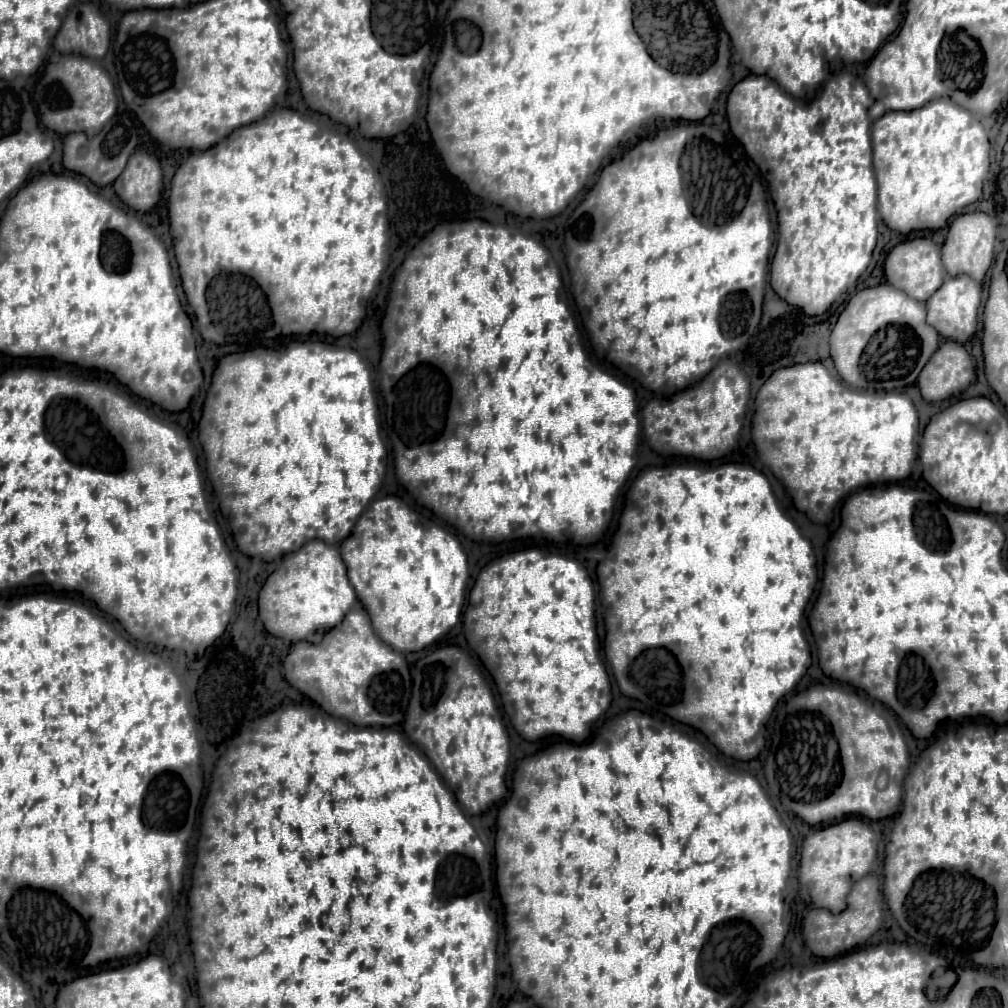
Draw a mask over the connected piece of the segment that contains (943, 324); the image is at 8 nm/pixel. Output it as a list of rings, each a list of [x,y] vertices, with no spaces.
[[[967,274],[949,276],[941,284],[941,288],[935,290],[935,294],[927,300],[927,322],[943,338],[957,338],[957,342],[965,342],[975,334],[979,304],[981,304],[981,284],[979,282],[975,282]]]

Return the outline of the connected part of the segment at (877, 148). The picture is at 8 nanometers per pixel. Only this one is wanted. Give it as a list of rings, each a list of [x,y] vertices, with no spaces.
[[[935,98],[935,100],[927,102],[925,106],[909,110],[909,112],[903,112],[903,110],[899,110],[899,112],[897,110],[885,112],[879,120],[873,122],[871,144],[873,144],[873,170],[875,170],[875,178],[877,178],[877,210],[879,210],[881,218],[883,218],[883,222],[887,222],[887,226],[891,230],[897,230],[899,234],[909,234],[911,230],[943,228],[949,218],[957,216],[965,206],[969,206],[969,204],[973,204],[973,202],[977,202],[981,198],[983,180],[985,180],[985,174],[989,170],[989,138],[987,138],[985,128],[981,126],[979,118],[975,114],[971,114],[969,110],[965,110],[963,106],[955,104],[949,98]]]

